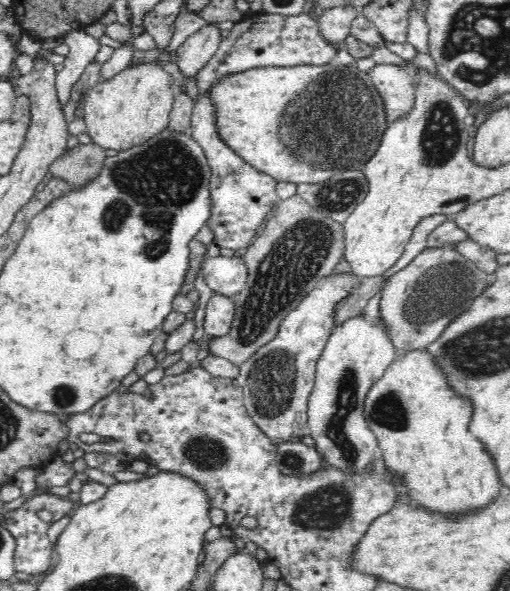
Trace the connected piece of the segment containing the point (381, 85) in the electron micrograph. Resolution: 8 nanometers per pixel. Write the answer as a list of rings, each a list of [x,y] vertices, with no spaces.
[[[405,60],[403,67],[376,64],[368,71],[377,97],[383,102],[385,121],[391,124],[401,119],[413,109],[417,68]]]

